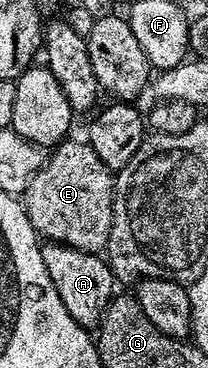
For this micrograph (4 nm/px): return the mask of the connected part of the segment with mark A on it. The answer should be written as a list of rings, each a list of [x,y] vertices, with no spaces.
[[[62,245],[43,247],[45,269],[49,269],[49,281],[53,281],[53,289],[57,289],[57,297],[61,297],[61,305],[69,309],[69,317],[77,321],[77,325],[88,329],[98,328],[103,320],[107,304],[116,294],[117,280],[111,271],[106,258],[90,251],[78,251]]]

